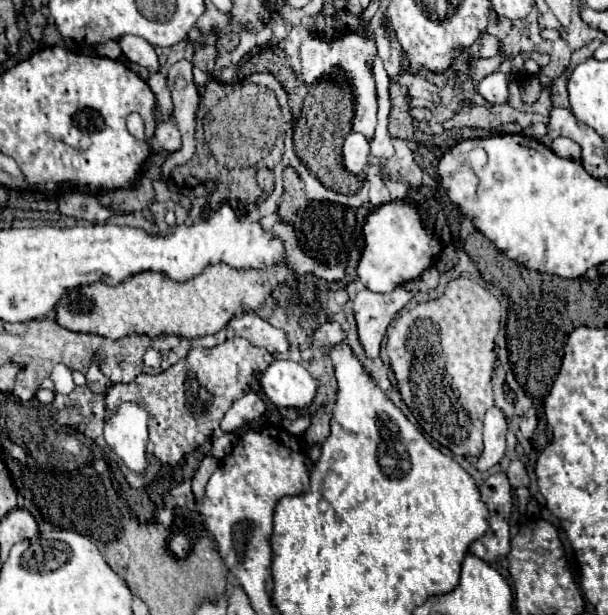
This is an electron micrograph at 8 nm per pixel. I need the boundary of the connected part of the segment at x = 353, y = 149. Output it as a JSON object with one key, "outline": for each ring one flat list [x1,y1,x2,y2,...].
{"outline":[[348,134,348,138,344,140,344,148,342,148,342,158,344,158,344,166,352,172,352,174,360,174,366,164,368,164,368,156,370,156,370,142,366,136,362,134]]}

